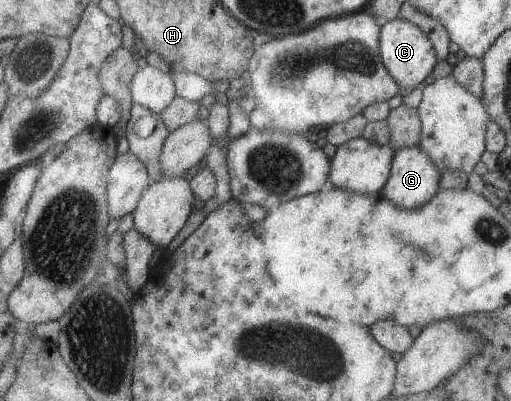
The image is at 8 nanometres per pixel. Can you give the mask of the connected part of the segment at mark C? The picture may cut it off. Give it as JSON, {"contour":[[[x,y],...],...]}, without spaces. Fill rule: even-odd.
{"contour":[[[396,18],[382,25],[379,29],[378,49],[381,63],[389,77],[405,92],[417,88],[431,74],[437,61],[427,35],[419,27],[403,19]]]}

